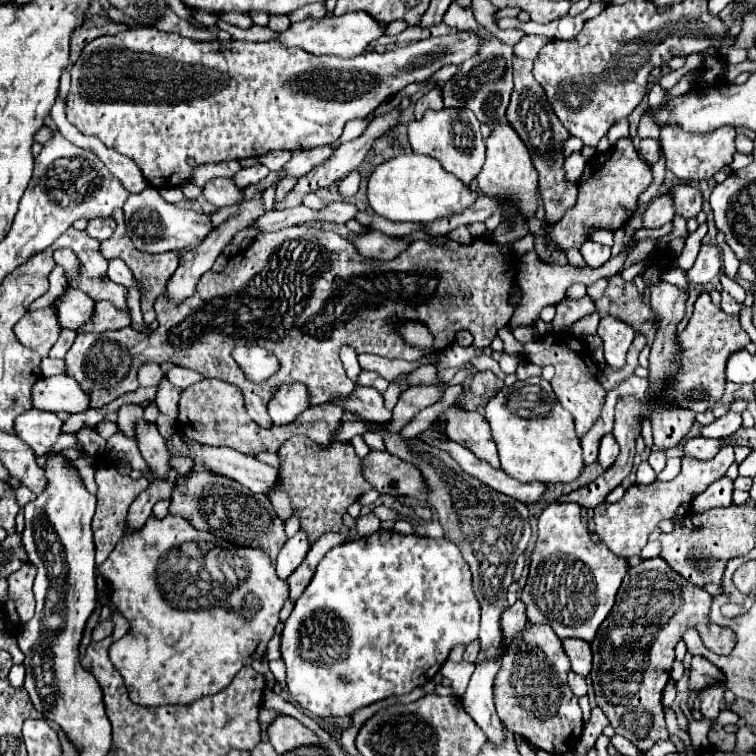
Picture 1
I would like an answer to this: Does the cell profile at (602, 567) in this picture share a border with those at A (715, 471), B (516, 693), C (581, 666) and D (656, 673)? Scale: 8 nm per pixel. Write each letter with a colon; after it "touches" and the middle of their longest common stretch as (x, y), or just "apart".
A: touches (609, 549)
B: touches (546, 624)
C: touches (578, 638)
D: touches (613, 605)

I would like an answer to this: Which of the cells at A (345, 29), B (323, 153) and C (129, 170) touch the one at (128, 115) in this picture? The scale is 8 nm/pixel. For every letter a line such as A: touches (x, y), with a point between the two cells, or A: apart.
A: touches (315, 54)
B: touches (311, 148)
C: touches (103, 144)

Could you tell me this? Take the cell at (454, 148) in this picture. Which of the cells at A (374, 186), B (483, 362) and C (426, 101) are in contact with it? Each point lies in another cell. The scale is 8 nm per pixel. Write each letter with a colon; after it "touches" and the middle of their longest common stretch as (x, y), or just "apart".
A: touches (443, 167)
B: apart
C: touches (427, 110)

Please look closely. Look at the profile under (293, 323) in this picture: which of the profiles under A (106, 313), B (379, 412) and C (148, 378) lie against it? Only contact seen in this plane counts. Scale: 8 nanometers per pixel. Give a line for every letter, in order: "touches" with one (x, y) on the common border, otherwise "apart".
A: touches (99, 332)
B: touches (344, 397)
C: touches (139, 368)

